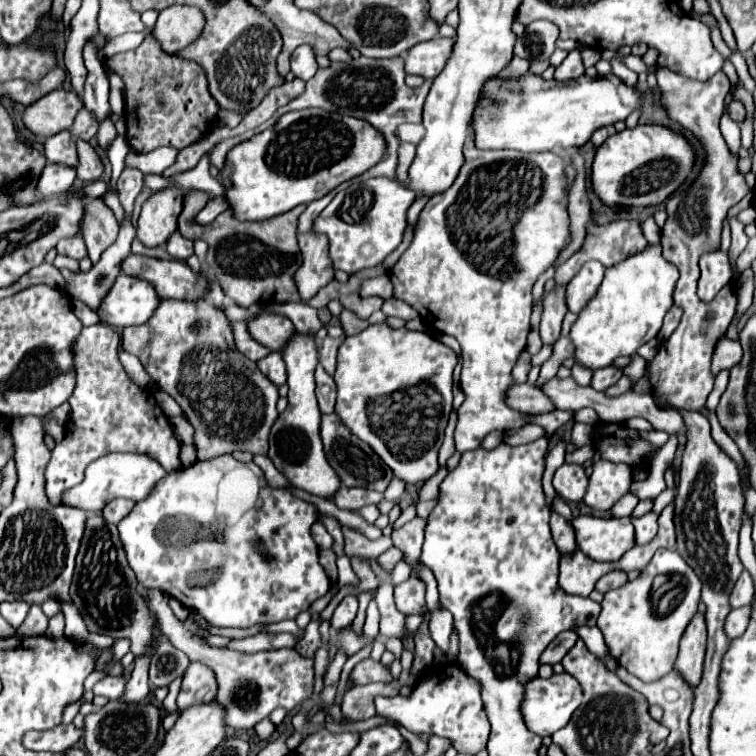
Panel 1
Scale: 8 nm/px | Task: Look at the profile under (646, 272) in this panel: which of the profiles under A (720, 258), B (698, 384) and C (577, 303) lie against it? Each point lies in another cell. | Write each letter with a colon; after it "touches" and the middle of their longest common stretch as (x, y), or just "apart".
A: apart
B: touches (675, 266)
C: touches (595, 291)

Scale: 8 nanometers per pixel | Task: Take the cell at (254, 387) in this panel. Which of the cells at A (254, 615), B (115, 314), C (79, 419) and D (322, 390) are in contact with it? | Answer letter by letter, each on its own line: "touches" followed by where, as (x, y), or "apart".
A: touches (213, 457)
B: touches (146, 320)
C: touches (120, 340)
D: apart

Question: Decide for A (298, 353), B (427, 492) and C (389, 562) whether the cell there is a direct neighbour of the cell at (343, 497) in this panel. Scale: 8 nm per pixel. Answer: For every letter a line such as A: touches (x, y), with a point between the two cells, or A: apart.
A: touches (336, 492)
B: apart
C: apart

